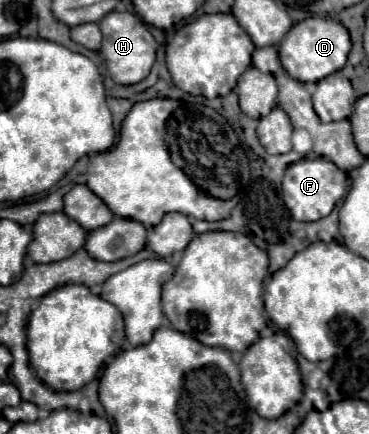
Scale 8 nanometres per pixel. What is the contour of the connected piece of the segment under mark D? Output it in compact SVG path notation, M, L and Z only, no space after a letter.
M311 16L297 24L287 34L287 42L279 44L279 60L289 76L299 82L317 82L337 70L341 70L347 62L347 54L351 50L347 28L331 18Z

